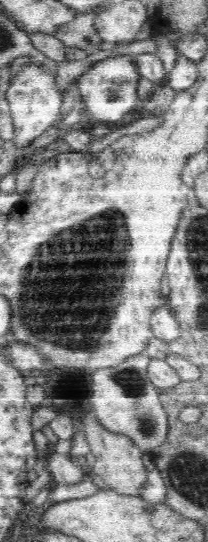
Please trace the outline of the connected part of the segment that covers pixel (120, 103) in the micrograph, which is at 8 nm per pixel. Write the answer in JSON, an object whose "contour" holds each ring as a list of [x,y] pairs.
{"contour":[[[116,56],[115,58],[103,59],[81,75],[75,82],[80,90],[80,97],[84,103],[85,113],[84,122],[86,124],[97,122],[100,123],[114,123],[120,119],[126,119],[126,115],[140,101],[136,88],[139,79],[142,78],[137,72],[137,65],[133,56]]]}

